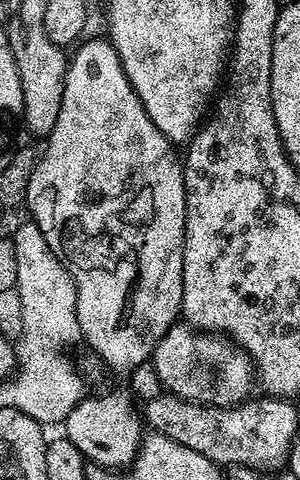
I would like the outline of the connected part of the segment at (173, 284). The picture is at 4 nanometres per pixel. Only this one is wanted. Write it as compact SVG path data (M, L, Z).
M93 36L88 40L82 41L76 47L76 50L77 52L74 56L71 56L71 61L68 63L66 80L63 84L63 100L59 104L59 120L55 120L55 128L47 136L46 142L49 143L45 146L45 155L41 159L39 157L36 159L33 171L31 172L31 180L27 184L25 202L29 205L31 221L39 228L39 232L43 232L43 240L47 240L51 252L55 252L55 256L63 264L63 268L67 268L67 272L75 284L77 289L77 326L79 331L81 330L82 336L87 340L88 349L93 351L96 346L151 346L155 349L159 344L159 340L163 340L165 333L178 321L181 313L181 301L183 300L183 248L185 247L185 172L183 162L179 154L173 151L176 150L174 143L169 142L167 136L163 136L163 132L159 132L159 128L155 128L155 124L151 124L151 116L147 116L147 108L143 108L143 104L139 100L131 80L127 80L127 72L123 72L123 64L115 52L113 43L104 37Z

